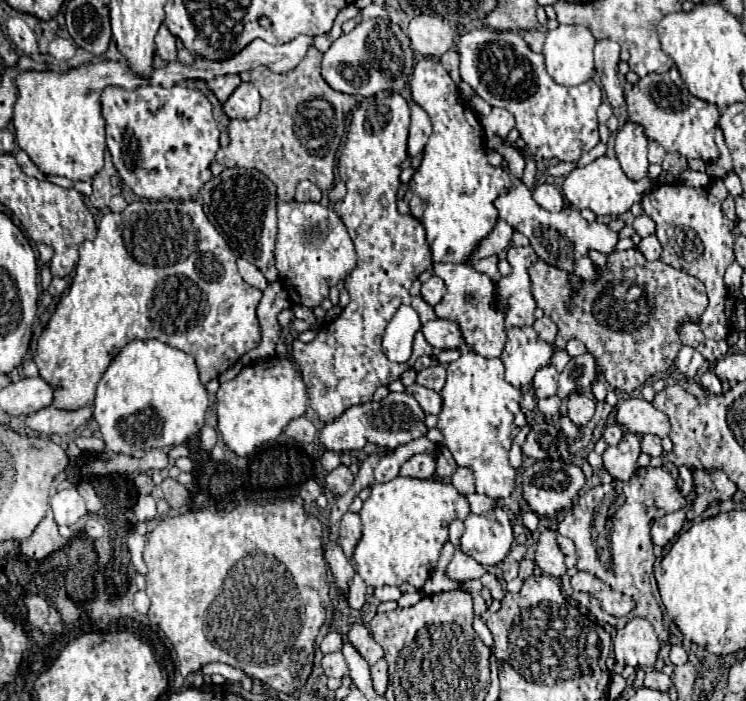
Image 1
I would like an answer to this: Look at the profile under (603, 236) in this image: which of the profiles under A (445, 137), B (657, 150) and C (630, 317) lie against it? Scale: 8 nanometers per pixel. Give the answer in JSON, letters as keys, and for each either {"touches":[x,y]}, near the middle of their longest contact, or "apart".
{"A":{"touches":[501,195]},"B":"apart","C":{"touches":[565,272]}}

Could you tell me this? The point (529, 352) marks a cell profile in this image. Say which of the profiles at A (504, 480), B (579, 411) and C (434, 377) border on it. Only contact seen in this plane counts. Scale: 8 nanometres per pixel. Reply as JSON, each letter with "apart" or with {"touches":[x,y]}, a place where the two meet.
{"A":{"touches":[505,379]},"B":"apart","C":"apart"}

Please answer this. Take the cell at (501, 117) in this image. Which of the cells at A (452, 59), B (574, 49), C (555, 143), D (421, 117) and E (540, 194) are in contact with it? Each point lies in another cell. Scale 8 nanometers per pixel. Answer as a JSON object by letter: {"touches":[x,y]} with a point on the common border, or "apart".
{"A":"apart","B":"apart","C":{"touches":[508,111]},"D":"apart","E":"apart"}

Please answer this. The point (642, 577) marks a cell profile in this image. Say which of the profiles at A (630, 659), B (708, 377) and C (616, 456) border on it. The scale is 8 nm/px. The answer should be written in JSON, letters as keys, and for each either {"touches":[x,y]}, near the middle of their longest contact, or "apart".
{"A":{"touches":[652,627]},"B":"apart","C":{"touches":[626,480]}}

